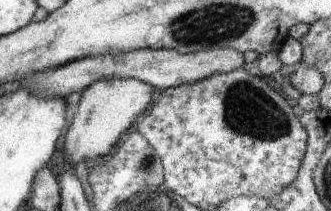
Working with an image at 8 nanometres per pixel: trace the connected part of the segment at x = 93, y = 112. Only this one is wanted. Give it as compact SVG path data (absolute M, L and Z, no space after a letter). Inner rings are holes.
M102 79L82 91L78 112L72 118L64 140L63 154L74 168L78 162L105 157L132 122L152 106L157 90L142 79Z

